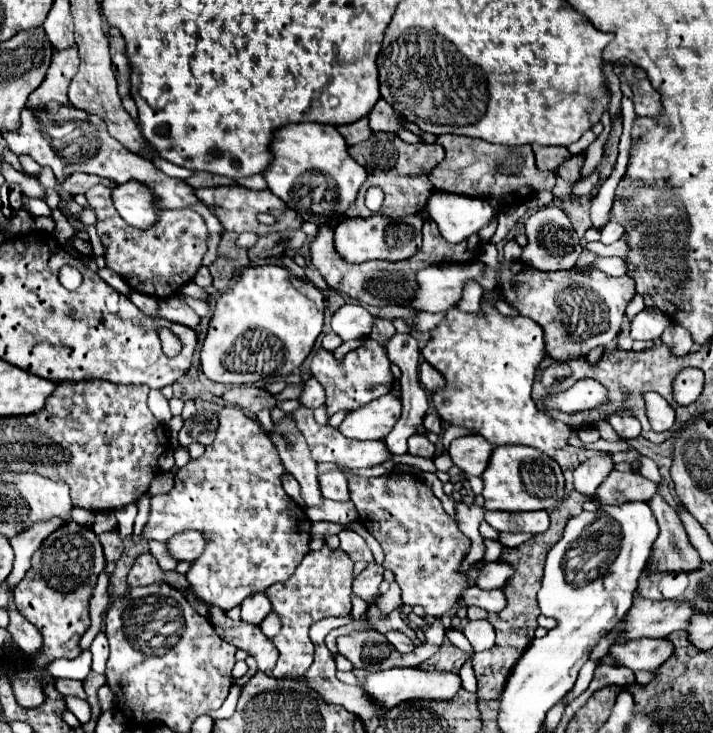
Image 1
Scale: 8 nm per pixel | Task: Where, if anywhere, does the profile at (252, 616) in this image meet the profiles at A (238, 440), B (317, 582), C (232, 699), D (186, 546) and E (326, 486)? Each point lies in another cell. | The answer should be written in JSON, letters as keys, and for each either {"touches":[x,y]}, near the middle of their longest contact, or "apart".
{"A":{"touches":[252,594]},"B":{"touches":[269,600]},"C":"apart","D":"apart","E":"apart"}

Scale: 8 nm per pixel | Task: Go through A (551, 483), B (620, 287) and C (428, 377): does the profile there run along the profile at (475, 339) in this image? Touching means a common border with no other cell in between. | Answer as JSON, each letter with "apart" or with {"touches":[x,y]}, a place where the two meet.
{"A":{"touches":[523,445]},"B":{"touches":[542,331]},"C":{"touches":[439,372]}}

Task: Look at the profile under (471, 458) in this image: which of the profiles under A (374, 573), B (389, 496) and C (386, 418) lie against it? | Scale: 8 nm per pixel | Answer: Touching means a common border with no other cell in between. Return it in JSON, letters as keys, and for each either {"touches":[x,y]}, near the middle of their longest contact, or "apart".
{"A":"apart","B":"apart","C":"apart"}

